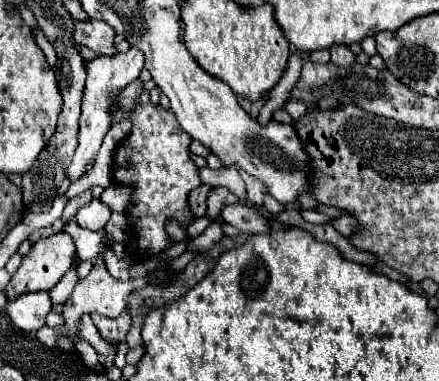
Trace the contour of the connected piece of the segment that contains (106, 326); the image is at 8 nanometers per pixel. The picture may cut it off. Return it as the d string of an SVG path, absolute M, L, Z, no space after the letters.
M123 311L115 319L109 319L109 317L103 317L103 315L91 315L91 319L93 319L95 327L99 329L99 335L107 343L125 341L127 333L131 329L131 315L129 315L129 311Z

